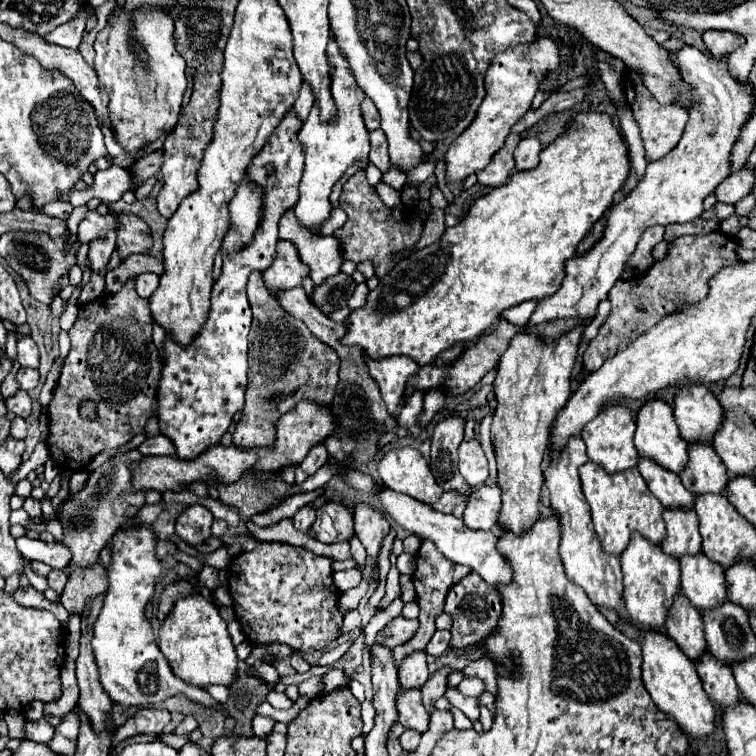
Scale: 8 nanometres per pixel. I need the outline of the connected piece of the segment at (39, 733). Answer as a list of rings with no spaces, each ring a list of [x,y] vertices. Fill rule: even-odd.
[[[42,717],[40,721],[26,723],[26,735],[28,735],[28,739],[32,739],[36,743],[48,743],[54,735],[54,727]]]

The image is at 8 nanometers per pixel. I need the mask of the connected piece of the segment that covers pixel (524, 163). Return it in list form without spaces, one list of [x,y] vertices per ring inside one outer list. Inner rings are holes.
[[[526,137],[520,141],[520,145],[516,147],[514,159],[516,159],[516,169],[518,171],[528,171],[534,169],[538,165],[538,155],[542,151],[542,145],[536,137]]]

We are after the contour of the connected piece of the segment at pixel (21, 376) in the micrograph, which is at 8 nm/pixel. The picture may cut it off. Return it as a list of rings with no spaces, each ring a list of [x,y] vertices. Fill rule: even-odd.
[[[20,367],[16,379],[18,379],[18,383],[20,383],[20,389],[30,391],[30,389],[34,389],[34,387],[38,385],[38,381],[40,381],[38,369],[26,369],[26,367]]]

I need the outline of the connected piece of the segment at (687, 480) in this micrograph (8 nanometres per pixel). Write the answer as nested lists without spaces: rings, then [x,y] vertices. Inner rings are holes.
[[[696,441],[688,447],[688,463],[680,473],[682,485],[694,495],[700,493],[724,493],[730,477],[724,463],[712,449],[712,443]]]

